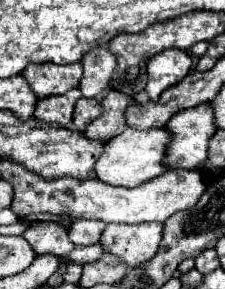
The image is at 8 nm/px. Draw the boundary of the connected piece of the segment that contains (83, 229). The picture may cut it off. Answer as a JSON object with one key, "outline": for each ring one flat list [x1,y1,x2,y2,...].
{"outline":[[80,218,80,220,74,220,72,226,68,228,68,238,76,246,88,246,88,244,94,244,100,240,104,228,106,228,106,222,102,222,102,220]]}

